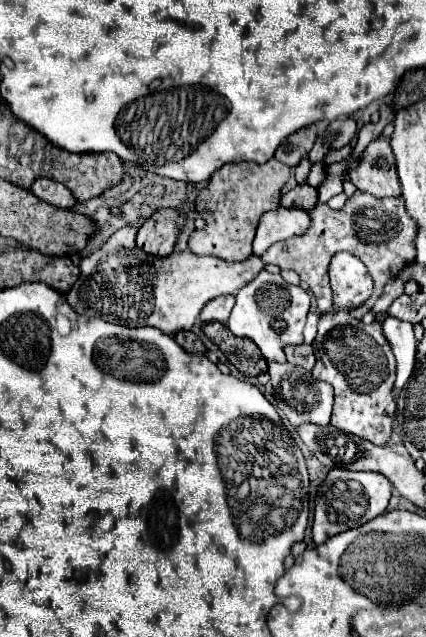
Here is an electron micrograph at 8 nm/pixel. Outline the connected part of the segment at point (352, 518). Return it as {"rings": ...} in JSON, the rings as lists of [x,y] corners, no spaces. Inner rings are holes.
{"rings":[[[333,468],[325,482],[317,490],[315,518],[313,518],[313,542],[323,544],[327,538],[359,528],[365,522],[377,518],[387,510],[391,498],[391,482],[377,472],[351,472],[345,468]]]}

